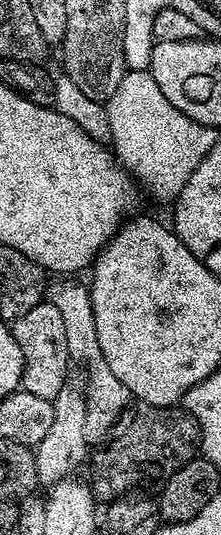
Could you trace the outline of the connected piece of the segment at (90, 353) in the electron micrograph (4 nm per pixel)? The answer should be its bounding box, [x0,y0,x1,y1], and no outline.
[47,281,127,445]

